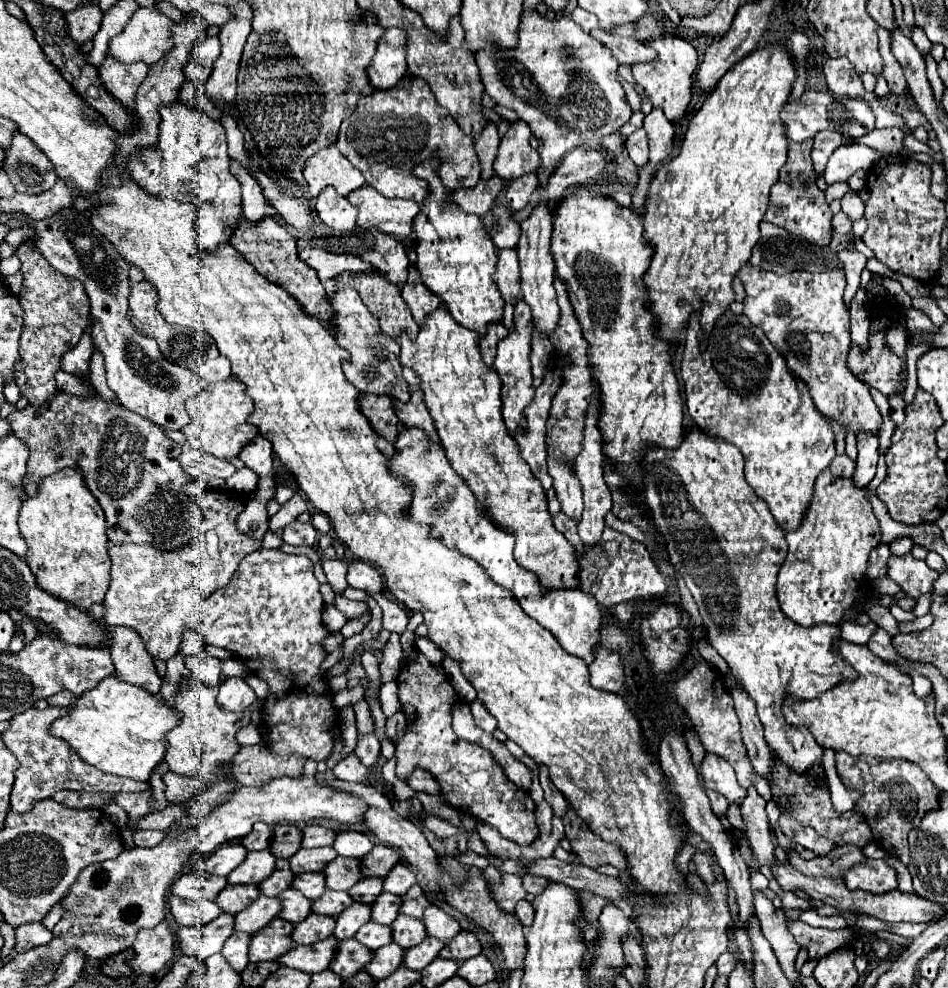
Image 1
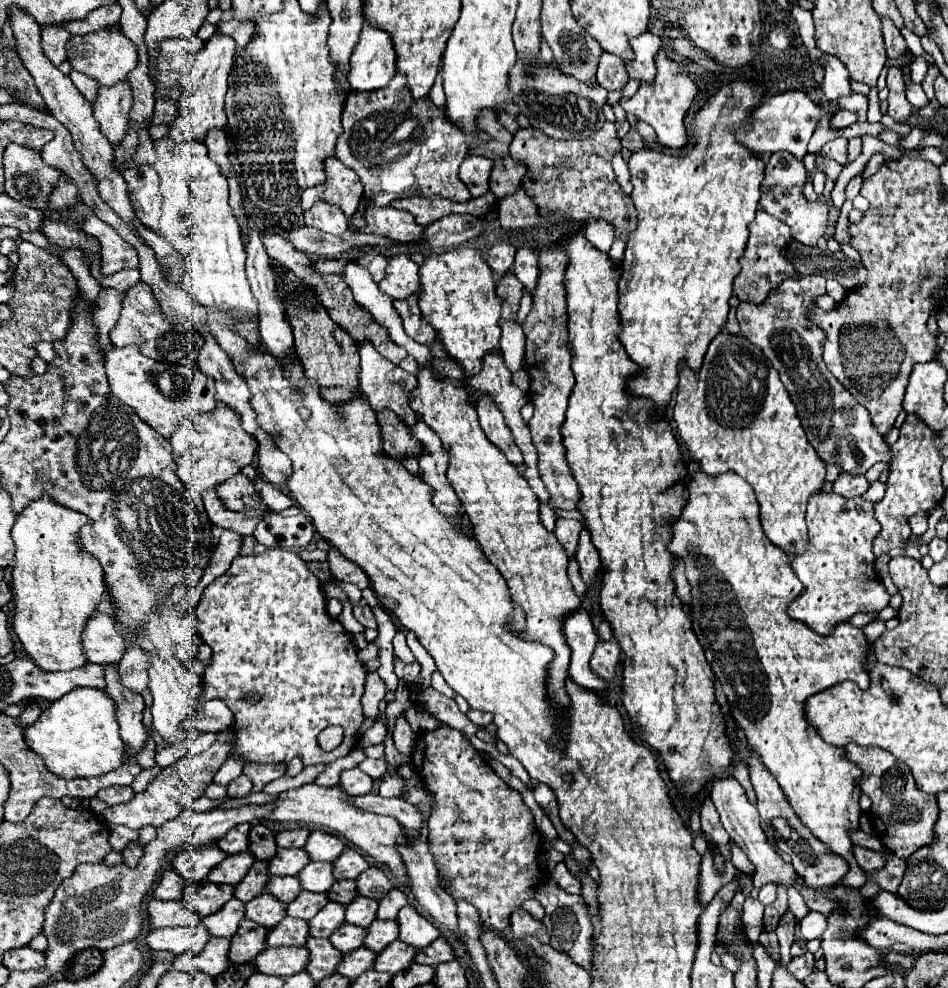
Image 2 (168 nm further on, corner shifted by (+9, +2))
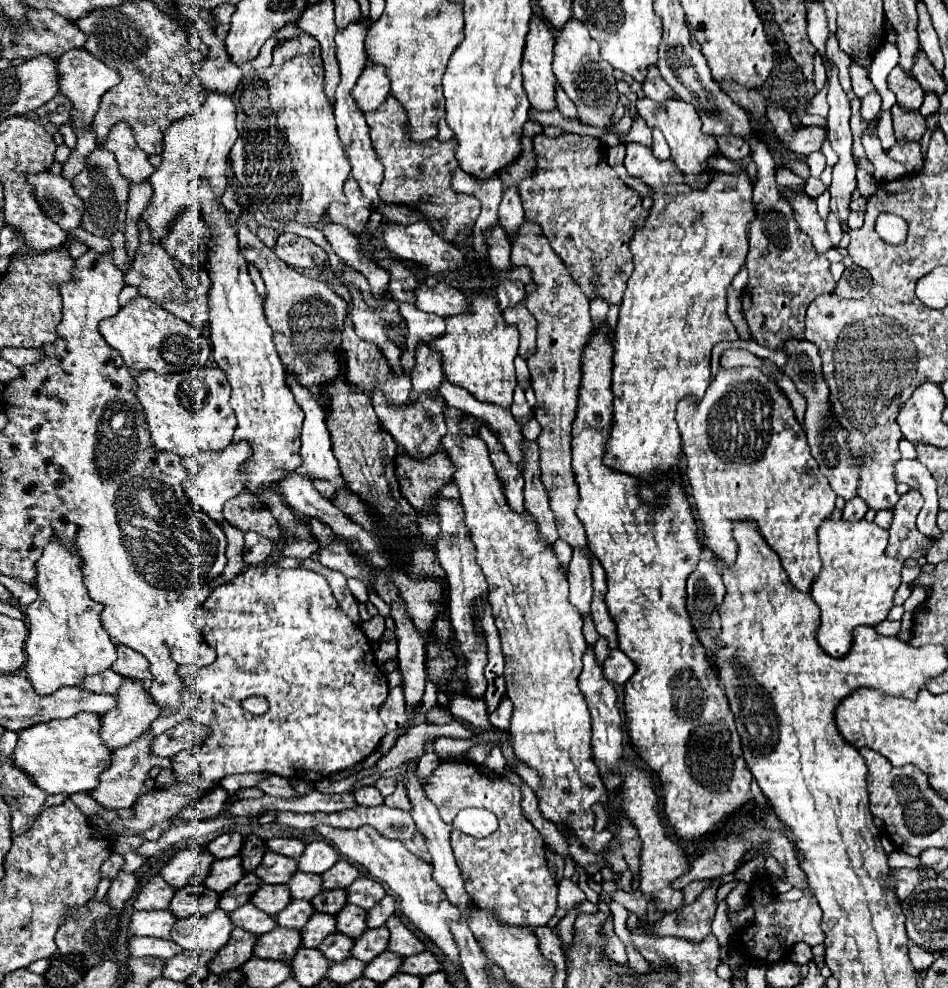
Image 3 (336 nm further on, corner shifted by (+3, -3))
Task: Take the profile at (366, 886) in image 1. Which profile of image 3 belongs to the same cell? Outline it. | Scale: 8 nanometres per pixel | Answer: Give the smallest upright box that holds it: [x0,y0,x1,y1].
[312,890,346,914]

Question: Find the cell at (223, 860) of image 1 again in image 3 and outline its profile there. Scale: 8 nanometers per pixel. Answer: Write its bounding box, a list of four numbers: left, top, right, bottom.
[160,850,214,888]

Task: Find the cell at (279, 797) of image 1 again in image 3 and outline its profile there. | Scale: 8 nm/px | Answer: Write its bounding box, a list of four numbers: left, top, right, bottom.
[318,826,462,972]

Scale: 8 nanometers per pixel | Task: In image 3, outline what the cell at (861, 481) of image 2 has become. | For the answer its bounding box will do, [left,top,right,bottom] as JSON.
[842,496,868,522]

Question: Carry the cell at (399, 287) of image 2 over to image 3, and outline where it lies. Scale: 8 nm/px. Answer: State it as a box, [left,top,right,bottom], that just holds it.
[416,284,468,318]

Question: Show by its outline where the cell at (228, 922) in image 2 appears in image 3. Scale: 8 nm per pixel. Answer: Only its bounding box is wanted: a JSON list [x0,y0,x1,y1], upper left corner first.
[172,908,232,950]

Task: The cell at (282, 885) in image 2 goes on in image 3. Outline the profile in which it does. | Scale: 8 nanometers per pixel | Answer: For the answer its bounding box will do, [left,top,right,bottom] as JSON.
[250,884,290,916]

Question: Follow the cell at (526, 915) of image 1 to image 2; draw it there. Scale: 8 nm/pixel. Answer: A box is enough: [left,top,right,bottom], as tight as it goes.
[510,909,546,939]

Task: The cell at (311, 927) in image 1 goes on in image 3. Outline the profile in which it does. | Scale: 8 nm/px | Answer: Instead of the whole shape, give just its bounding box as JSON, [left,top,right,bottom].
[254,926,300,962]

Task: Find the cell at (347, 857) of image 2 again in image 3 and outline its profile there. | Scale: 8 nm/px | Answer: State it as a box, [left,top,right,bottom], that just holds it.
[322,860,360,890]

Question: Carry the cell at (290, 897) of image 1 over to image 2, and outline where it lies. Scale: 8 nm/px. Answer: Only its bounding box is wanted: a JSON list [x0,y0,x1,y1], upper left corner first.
[246,891,286,929]

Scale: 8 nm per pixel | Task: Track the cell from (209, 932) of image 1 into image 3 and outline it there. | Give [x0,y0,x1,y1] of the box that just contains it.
[128,936,182,960]

